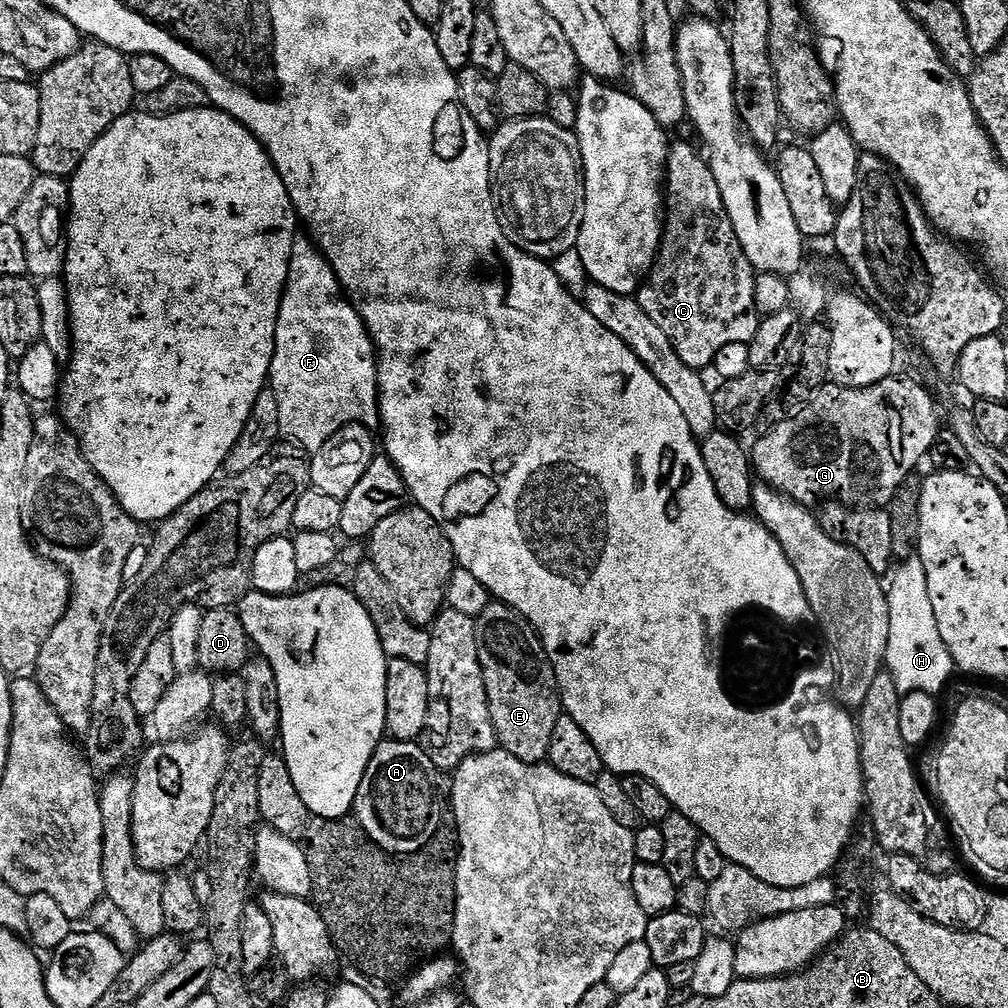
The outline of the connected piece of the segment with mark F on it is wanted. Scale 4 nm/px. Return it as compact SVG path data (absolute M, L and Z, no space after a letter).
M297 235L280 303L270 373L270 390L278 398L281 437L314 454L348 424L379 429L377 355L364 320L342 291L324 253L307 235Z

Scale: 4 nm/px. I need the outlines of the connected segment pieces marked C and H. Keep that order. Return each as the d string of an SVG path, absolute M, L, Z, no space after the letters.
M692 144L671 145L666 173L666 215L662 220L660 250L651 272L634 298L642 310L650 314L658 330L670 338L674 350L678 350L678 358L682 358L686 366L705 370L715 365L716 355L722 346L751 345L754 334L758 334L762 315L755 308L754 300L758 273L746 258L738 242L738 234L734 234L734 226L728 217L722 190L718 190L711 163L701 153L700 156Z
M918 558L902 560L895 565L891 576L892 581L887 581L886 584L886 591L888 594L888 609L890 610L890 638L888 639L886 654L884 655L886 670L894 678L894 682L898 686L898 690L901 694L906 692L931 692L933 694L940 694L940 691L947 686L948 679L951 678L952 672L954 673L954 665L952 663L952 655L950 654L950 650L946 650L946 642L942 642L942 634L938 634L938 618L934 618L934 606L930 602L930 586L926 586L926 566L922 566L922 562Z

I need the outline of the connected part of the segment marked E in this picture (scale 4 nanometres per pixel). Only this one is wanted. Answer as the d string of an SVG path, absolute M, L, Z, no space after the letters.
M490 602L482 614L475 617L478 638L478 662L486 682L486 698L490 718L494 722L497 745L527 764L543 764L548 759L550 738L562 715L556 675L548 655L536 634L512 608Z

